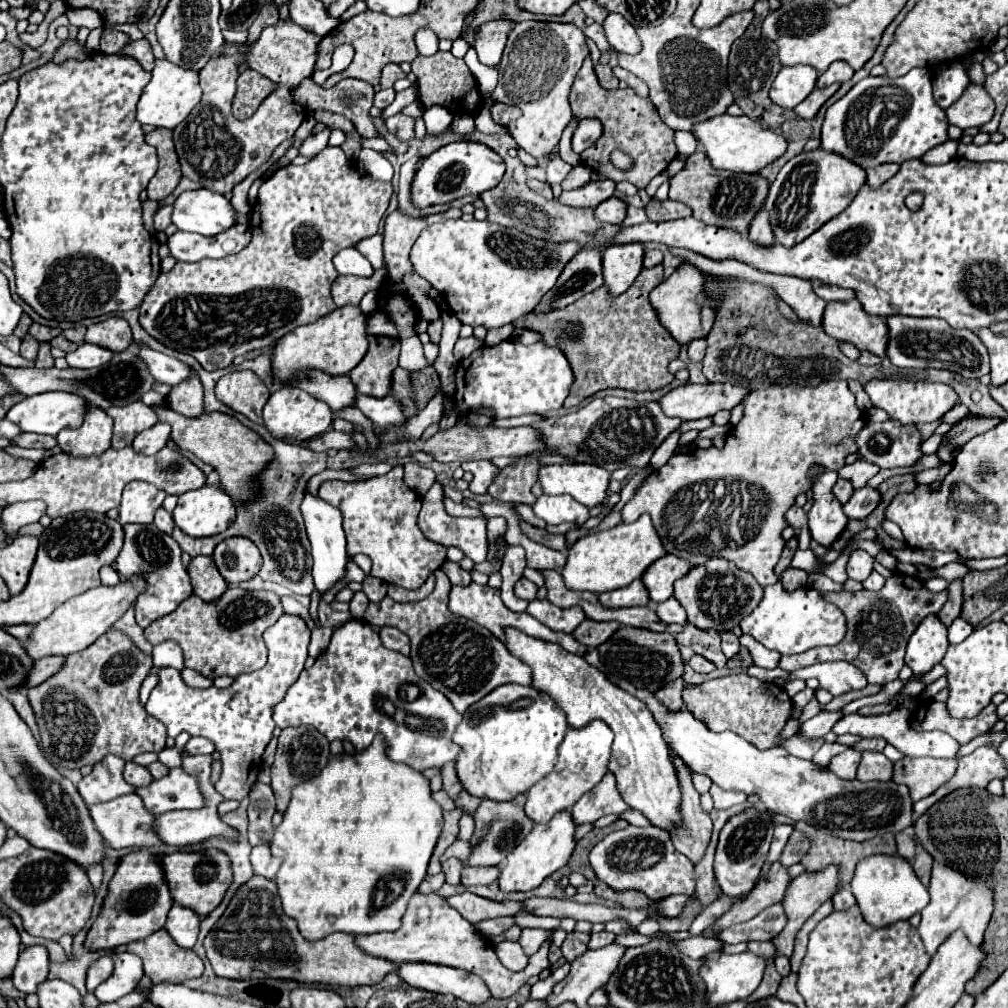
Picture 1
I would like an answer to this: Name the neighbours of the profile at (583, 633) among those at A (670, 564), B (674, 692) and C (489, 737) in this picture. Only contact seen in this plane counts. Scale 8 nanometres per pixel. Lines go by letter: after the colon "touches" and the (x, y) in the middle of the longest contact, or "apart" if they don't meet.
A: apart
B: apart
C: apart

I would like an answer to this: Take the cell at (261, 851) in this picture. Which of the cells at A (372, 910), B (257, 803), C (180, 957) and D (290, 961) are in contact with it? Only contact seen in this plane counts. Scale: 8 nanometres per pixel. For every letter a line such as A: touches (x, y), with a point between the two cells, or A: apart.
A: touches (277, 859)
B: touches (261, 843)
C: apart
D: touches (263, 877)

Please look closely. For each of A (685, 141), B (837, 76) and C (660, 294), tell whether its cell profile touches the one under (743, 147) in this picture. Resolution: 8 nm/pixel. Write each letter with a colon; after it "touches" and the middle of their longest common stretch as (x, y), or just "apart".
A: touches (694, 138)
B: apart
C: apart

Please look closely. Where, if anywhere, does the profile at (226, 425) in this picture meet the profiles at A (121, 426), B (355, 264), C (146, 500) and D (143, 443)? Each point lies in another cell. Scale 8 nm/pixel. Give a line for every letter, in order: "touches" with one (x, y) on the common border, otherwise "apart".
A: touches (154, 412)
B: apart
C: apart
D: touches (169, 425)

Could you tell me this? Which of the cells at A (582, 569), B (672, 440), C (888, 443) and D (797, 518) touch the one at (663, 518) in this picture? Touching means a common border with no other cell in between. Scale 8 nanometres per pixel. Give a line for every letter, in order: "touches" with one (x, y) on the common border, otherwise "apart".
A: touches (654, 528)
B: touches (664, 463)
C: touches (856, 435)
D: touches (785, 513)

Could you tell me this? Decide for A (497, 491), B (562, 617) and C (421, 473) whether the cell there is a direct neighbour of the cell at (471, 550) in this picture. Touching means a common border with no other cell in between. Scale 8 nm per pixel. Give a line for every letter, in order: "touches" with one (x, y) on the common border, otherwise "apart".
A: apart
B: apart
C: touches (429, 488)

